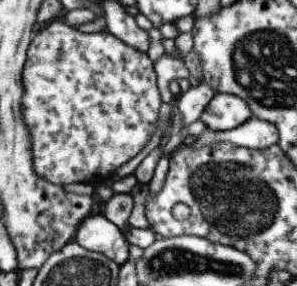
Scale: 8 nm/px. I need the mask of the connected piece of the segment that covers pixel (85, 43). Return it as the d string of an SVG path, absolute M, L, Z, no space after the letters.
M59 17L43 25L43 28L33 34L29 49L27 49L26 62L22 71L22 83L24 86L23 96L21 97L21 106L23 113L23 123L27 131L31 133L31 148L33 157L33 168L38 178L48 180L51 184L73 184L73 182L86 183L94 185L110 178L117 168L135 158L141 149L151 139L151 134L156 129L159 120L159 107L162 103L160 90L158 89L157 77L154 63L149 59L145 52L141 52L124 44L108 31L95 33L79 32L73 27L69 27Z

